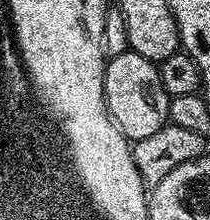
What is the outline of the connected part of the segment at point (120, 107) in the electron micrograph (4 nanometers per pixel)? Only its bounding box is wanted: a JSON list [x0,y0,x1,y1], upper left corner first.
[105,51,170,142]

